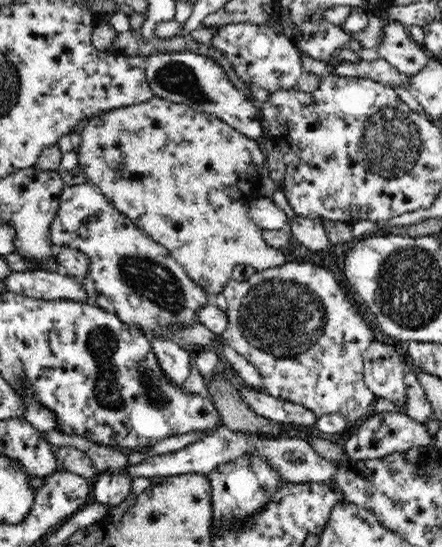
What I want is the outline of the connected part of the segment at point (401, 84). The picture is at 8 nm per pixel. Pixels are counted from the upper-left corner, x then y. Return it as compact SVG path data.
M379 58L375 62L361 60L361 62L345 62L345 64L335 64L337 76L345 78L367 78L373 82L379 82L391 90L409 90L409 84L413 82L411 76L405 76L399 72L393 64L387 62L387 58Z

